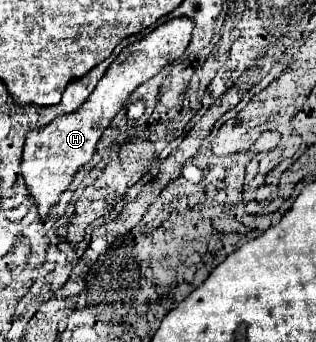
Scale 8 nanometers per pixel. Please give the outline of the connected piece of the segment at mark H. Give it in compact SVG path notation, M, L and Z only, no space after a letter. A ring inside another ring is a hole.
M176 17L154 31L138 39L136 43L128 45L108 67L84 107L72 115L60 115L50 125L30 131L24 143L24 157L22 157L22 177L26 181L28 193L32 195L34 203L38 205L40 221L46 221L50 209L60 201L60 195L68 189L74 175L92 161L96 151L96 143L102 137L104 129L110 125L114 115L124 107L130 93L160 73L168 63L176 61L184 55L190 39L192 39L194 21L188 17Z

